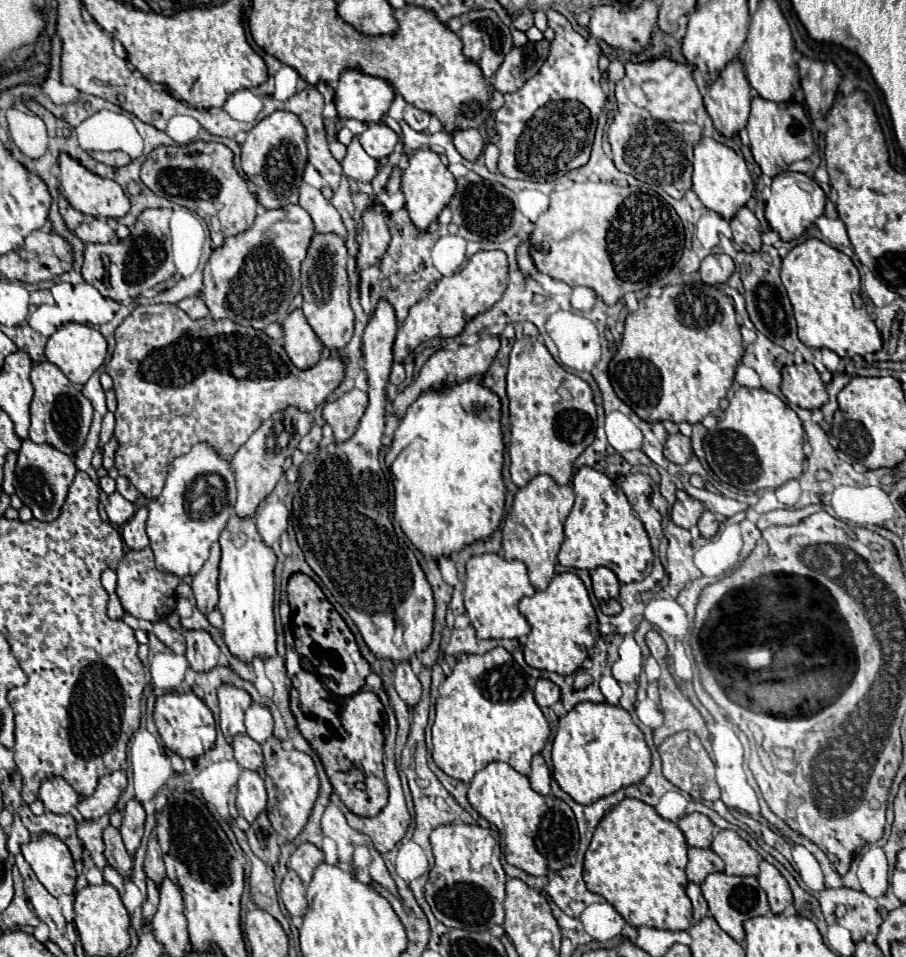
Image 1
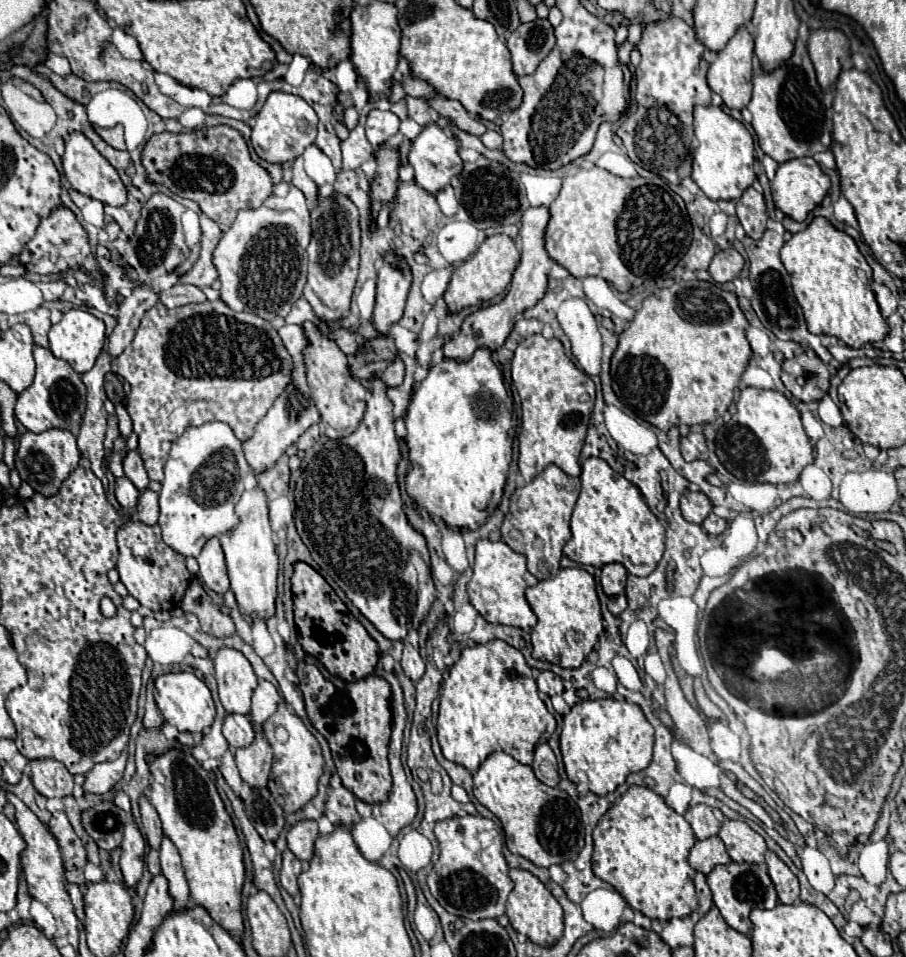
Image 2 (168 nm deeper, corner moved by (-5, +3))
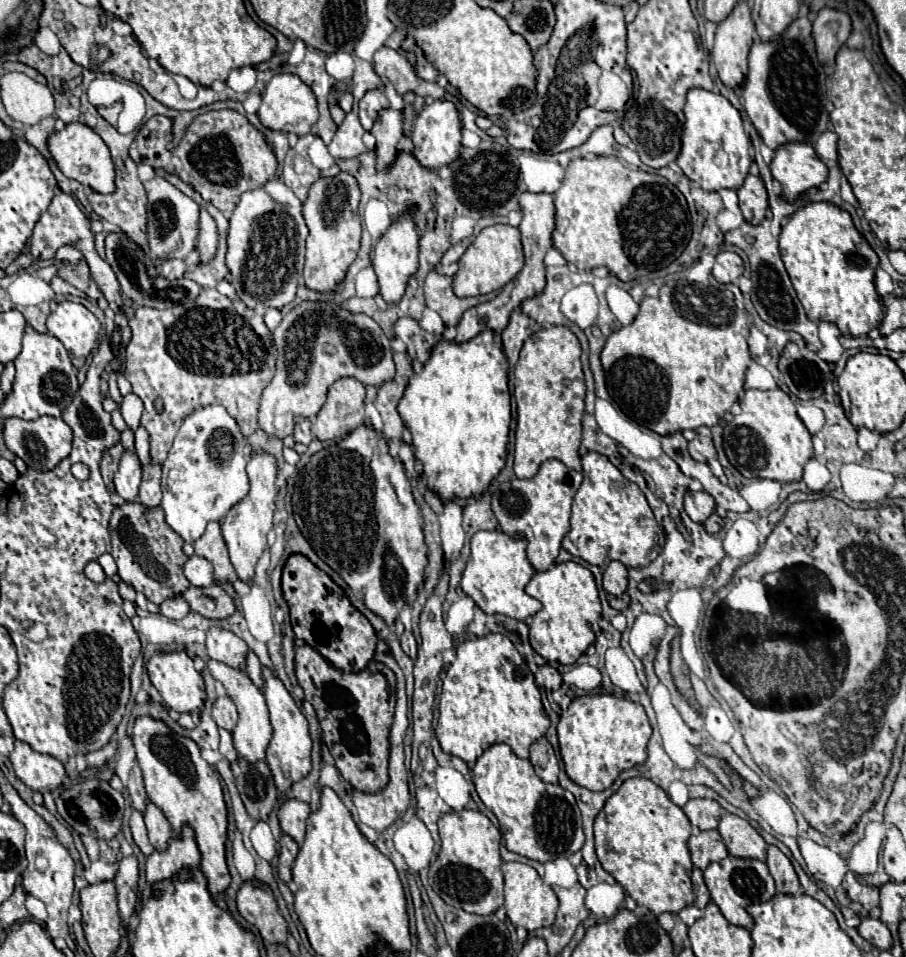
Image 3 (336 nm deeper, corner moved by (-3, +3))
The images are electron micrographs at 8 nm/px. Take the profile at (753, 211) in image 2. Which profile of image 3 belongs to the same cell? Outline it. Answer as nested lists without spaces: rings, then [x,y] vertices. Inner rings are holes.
[[[748,176],[738,190],[738,200],[740,200],[740,210],[744,214],[744,220],[758,226],[768,210],[768,196],[764,182],[758,176]]]

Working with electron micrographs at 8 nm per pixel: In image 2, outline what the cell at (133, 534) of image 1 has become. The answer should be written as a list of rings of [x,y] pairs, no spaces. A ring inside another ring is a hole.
[[[146,488],[142,490],[140,494],[140,500],[138,500],[138,506],[136,506],[136,514],[138,514],[138,520],[142,520],[144,524],[156,524],[158,522],[158,492]]]

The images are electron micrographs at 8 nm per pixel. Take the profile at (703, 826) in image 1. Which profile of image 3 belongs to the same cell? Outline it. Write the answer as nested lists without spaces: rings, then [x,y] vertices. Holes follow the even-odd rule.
[[[694,798],[684,804],[684,814],[688,816],[690,824],[698,830],[714,830],[718,828],[722,808],[716,800],[706,800],[706,798]]]

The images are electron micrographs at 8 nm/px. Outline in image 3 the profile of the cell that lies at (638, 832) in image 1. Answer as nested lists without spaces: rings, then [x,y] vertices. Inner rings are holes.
[[[628,778],[596,816],[594,836],[602,868],[614,876],[638,906],[648,908],[652,914],[676,914],[694,904],[696,894],[690,882],[692,862],[686,848],[690,820],[652,780]]]

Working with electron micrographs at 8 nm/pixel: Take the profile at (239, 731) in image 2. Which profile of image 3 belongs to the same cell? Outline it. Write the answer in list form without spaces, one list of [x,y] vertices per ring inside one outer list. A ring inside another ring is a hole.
[[[222,696],[222,698],[218,698],[218,700],[214,702],[212,718],[214,718],[214,722],[216,722],[220,728],[224,728],[224,730],[228,730],[228,732],[234,730],[236,722],[238,722],[238,712],[236,712],[236,706],[232,704],[232,700],[230,700],[228,696]]]

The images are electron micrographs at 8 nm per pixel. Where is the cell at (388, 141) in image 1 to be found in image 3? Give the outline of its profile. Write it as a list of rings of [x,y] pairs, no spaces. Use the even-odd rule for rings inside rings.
[[[382,90],[366,92],[366,96],[360,100],[360,122],[362,122],[366,132],[372,130],[372,126],[376,122],[376,116],[388,106],[390,106],[390,102],[388,102],[388,98],[384,96]]]

